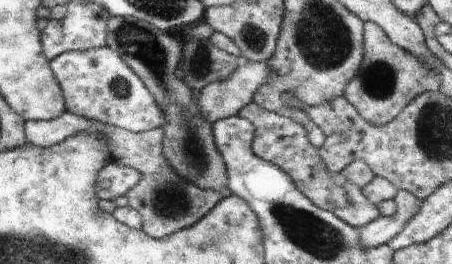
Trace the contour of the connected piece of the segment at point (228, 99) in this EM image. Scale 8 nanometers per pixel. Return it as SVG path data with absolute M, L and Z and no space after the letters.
M241 60L235 73L224 82L206 85L200 91L198 103L201 115L210 123L236 116L251 101L254 93L270 81L270 60Z

